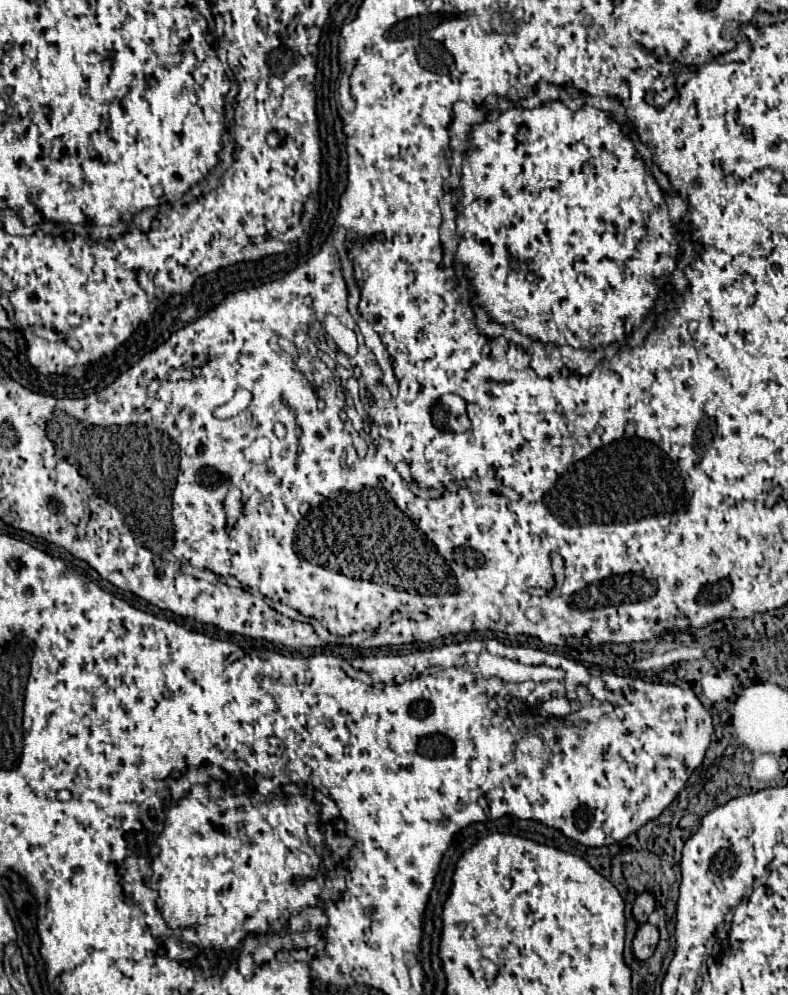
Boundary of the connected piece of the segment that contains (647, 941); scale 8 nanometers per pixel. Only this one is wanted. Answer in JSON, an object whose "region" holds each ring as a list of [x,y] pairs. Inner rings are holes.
{"region":[[[645,922],[639,926],[635,940],[633,940],[633,954],[637,960],[645,960],[655,952],[655,946],[659,942],[659,930],[657,926]]]}

